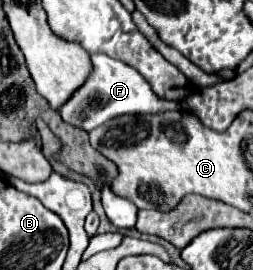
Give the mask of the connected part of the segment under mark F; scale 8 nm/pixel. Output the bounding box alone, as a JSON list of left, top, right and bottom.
[60,52,180,132]

